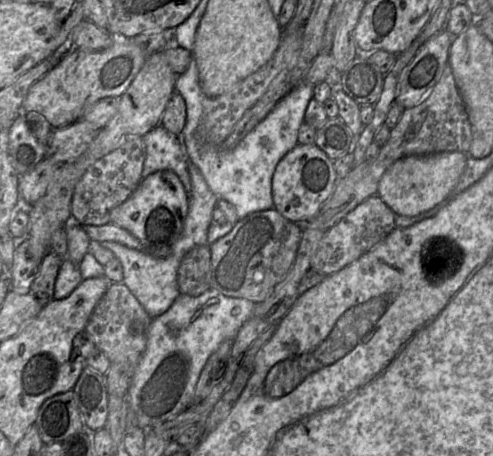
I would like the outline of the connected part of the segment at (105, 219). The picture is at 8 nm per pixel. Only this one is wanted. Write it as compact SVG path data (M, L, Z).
M128 137L117 149L97 160L77 182L71 201L71 216L80 225L110 223L110 212L133 193L142 180L146 149L143 137Z

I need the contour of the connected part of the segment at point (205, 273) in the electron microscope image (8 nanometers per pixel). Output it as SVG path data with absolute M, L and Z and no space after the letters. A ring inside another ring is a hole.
M209 245L197 246L185 254L177 275L181 294L199 296L210 289L210 258Z

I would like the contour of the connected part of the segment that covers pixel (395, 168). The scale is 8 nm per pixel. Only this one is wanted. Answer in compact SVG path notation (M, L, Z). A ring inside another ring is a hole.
M440 152L424 156L407 156L394 162L382 175L377 195L395 213L416 216L444 201L463 174L467 161L464 152Z

